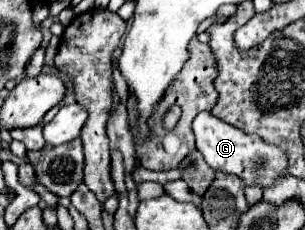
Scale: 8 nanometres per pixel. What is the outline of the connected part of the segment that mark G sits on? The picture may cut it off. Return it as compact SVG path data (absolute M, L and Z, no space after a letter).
M211 112L197 114L197 118L193 120L193 132L195 132L197 150L203 154L203 158L209 162L211 168L223 170L229 174L237 174L245 184L253 184L257 180L261 184L261 188L267 188L277 174L287 172L285 170L287 158L277 146L263 142L255 134L245 134L243 130L239 130L227 122L221 122Z

